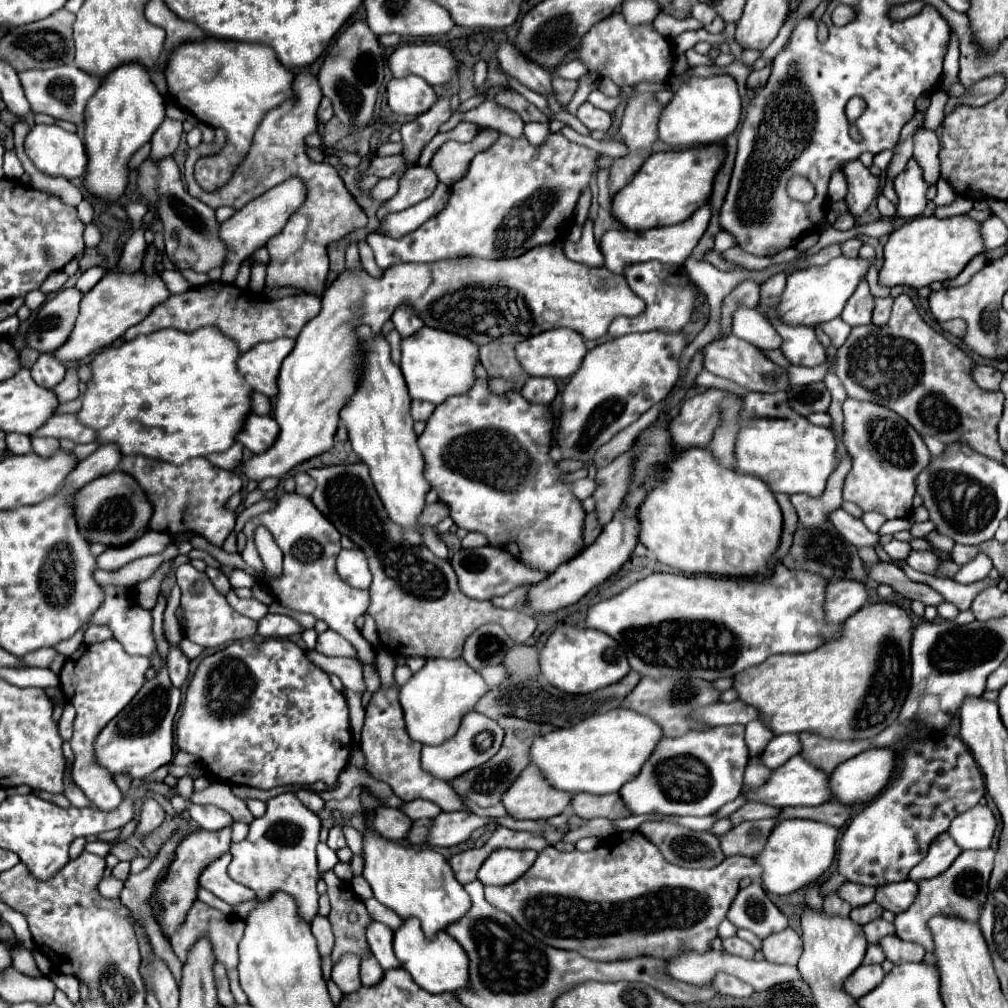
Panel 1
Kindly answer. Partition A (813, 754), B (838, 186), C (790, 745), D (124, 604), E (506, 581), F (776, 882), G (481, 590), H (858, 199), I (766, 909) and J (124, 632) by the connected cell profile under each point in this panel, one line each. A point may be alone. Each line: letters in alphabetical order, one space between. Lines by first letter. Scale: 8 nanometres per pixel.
A
B
C
D J
E G
F
H
I

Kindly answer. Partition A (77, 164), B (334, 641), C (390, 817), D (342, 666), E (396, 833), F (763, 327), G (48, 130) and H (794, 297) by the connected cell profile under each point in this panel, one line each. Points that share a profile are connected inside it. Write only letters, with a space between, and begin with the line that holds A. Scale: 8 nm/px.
A G
B
C E
D
F
H

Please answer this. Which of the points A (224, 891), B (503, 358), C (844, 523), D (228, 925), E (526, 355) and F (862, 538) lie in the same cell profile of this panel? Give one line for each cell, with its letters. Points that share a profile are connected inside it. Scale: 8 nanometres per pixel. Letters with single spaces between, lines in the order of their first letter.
A
B
C F
D
E

